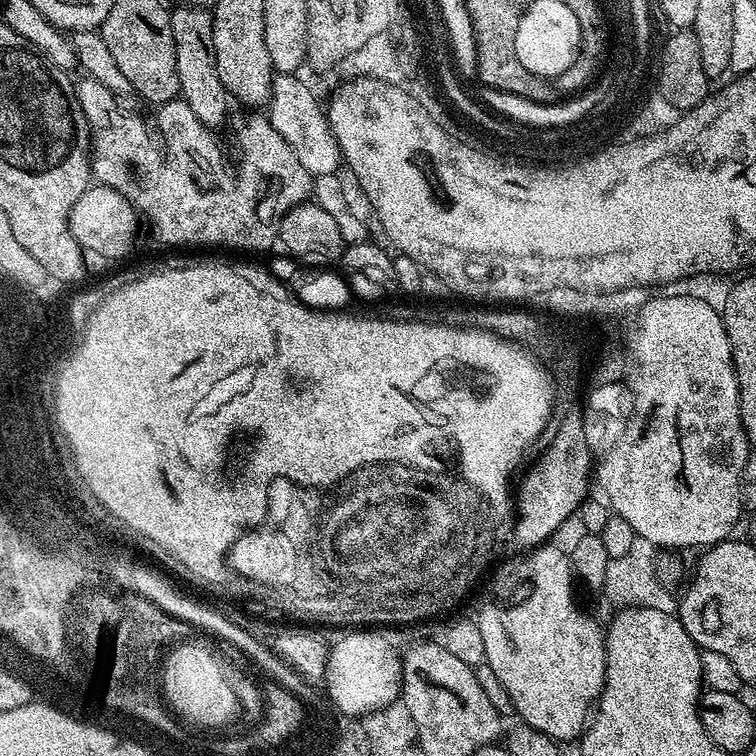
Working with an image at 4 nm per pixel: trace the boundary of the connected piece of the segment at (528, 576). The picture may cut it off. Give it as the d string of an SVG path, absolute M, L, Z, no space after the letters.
M545 542L538 548L525 551L523 554L516 554L513 560L508 560L500 569L495 569L496 577L492 580L492 592L484 596L484 605L480 608L480 616L476 620L478 629L482 632L483 645L485 646L485 661L498 674L498 682L506 686L506 694L510 694L510 700L517 716L523 723L529 724L536 732L541 732L543 736L549 736L557 742L564 740L575 741L583 733L594 709L600 699L600 693L604 690L604 675L608 665L608 649L606 647L606 632L603 627L599 628L582 609L576 605L576 596L572 593L572 580L574 573L569 555L558 550L552 542Z

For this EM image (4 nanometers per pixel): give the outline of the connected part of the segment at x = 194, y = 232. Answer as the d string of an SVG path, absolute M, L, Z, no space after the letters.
M84 78L76 84L76 97L86 114L90 133L90 176L96 184L107 184L118 190L136 207L137 213L148 219L152 232L164 244L213 244L216 248L241 248L244 252L264 252L278 240L280 219L294 206L305 203L313 195L314 178L298 162L298 154L290 150L286 138L269 124L267 115L252 114L244 120L248 128L244 136L234 136L234 144L240 147L240 165L234 170L239 175L236 188L224 184L220 196L188 196L188 176L184 176L184 164L188 156L176 156L176 164L166 162L159 147L148 144L148 132L136 116L127 116L115 96L94 79Z

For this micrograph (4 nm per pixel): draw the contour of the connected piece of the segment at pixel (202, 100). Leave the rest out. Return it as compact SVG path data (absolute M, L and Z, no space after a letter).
M173 7L171 13L180 96L208 129L216 130L228 116L230 93L222 86L222 78L218 78L211 11L207 7L205 9Z

